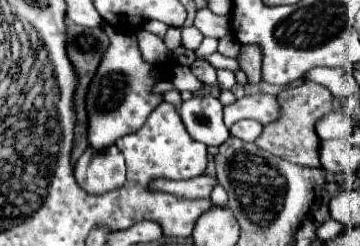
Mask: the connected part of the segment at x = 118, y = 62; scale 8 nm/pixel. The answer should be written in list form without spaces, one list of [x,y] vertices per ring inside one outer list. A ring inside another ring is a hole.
[[[103,25],[111,37],[111,49],[107,49],[95,81],[91,81],[87,95],[87,113],[89,113],[89,145],[95,149],[105,149],[113,145],[119,137],[137,131],[143,127],[151,111],[163,103],[163,95],[153,93],[153,87],[159,79],[151,77],[151,65],[141,57],[137,37],[133,33],[119,33],[111,25]]]

